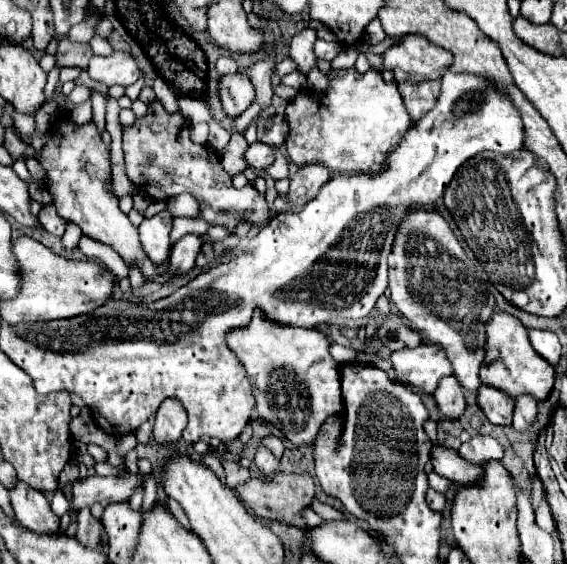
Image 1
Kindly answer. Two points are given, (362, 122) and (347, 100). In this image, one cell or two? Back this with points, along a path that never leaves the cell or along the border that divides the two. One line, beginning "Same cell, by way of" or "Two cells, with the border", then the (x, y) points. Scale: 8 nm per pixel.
Same cell, by way of (357, 111)

